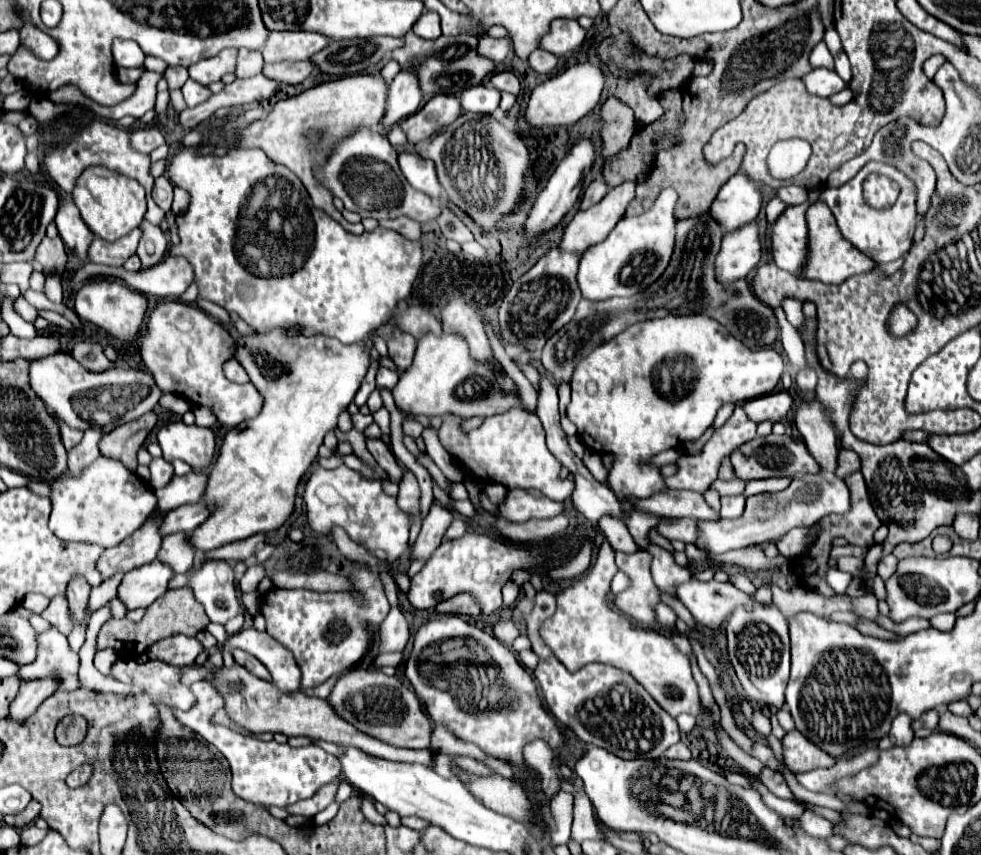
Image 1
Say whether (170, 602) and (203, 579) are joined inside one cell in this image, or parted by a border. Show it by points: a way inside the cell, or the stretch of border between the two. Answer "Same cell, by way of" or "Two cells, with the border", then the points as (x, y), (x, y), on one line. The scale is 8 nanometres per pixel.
Two cells, with the border (167, 591), (174, 588), (191, 588), (197, 601), (203, 605), (210, 621)

